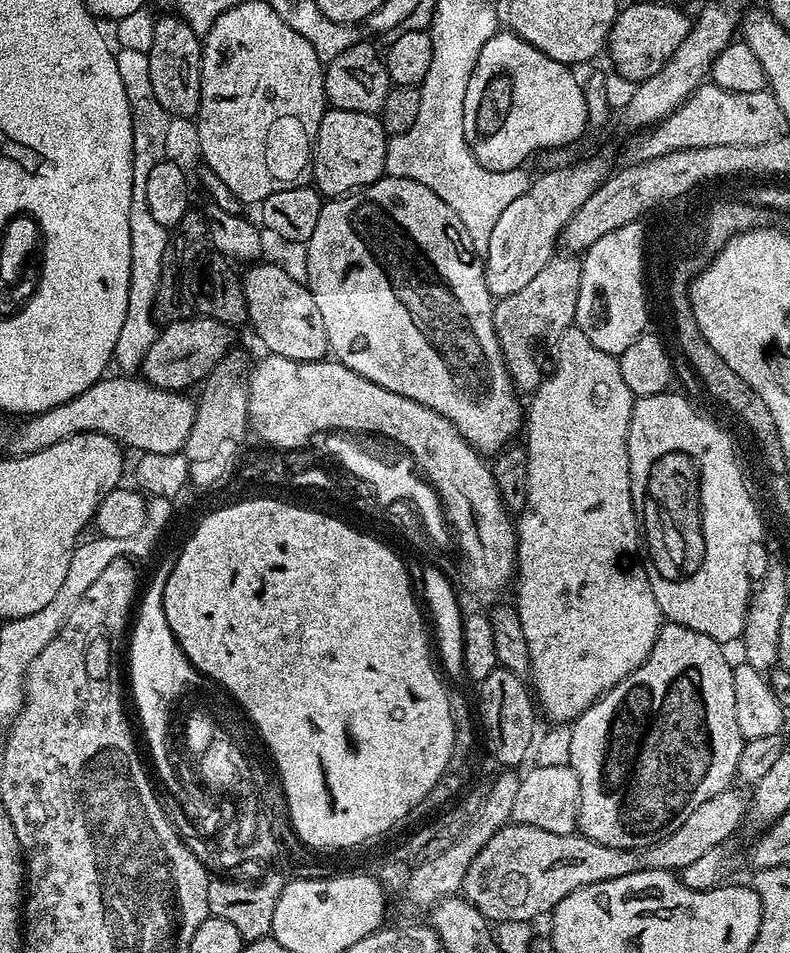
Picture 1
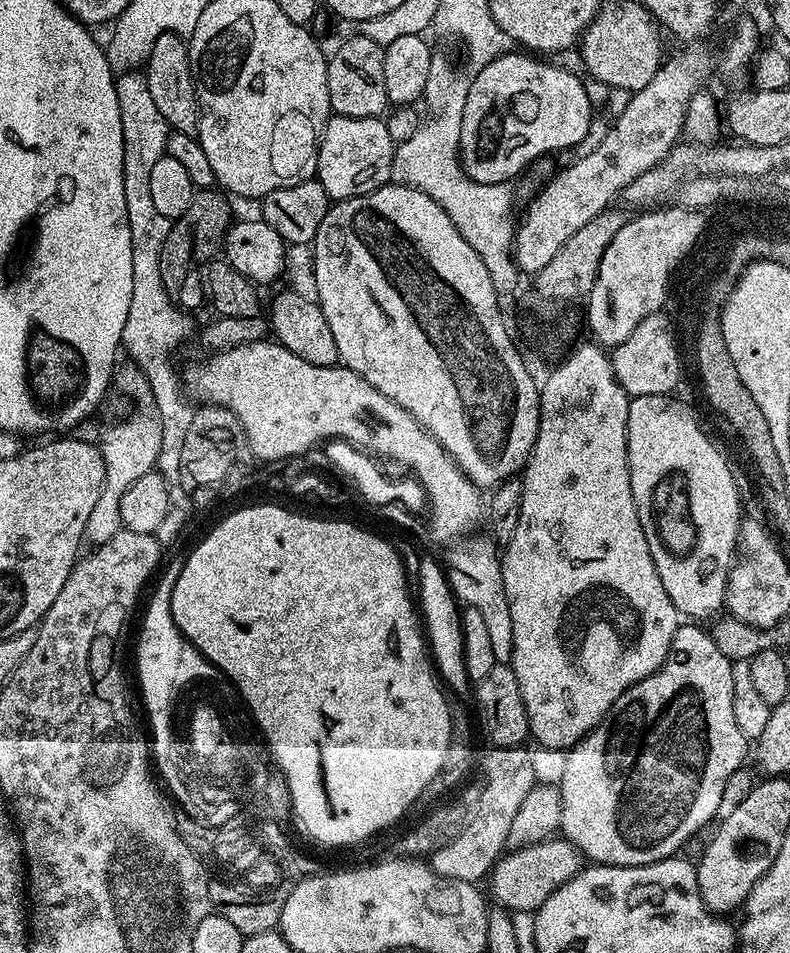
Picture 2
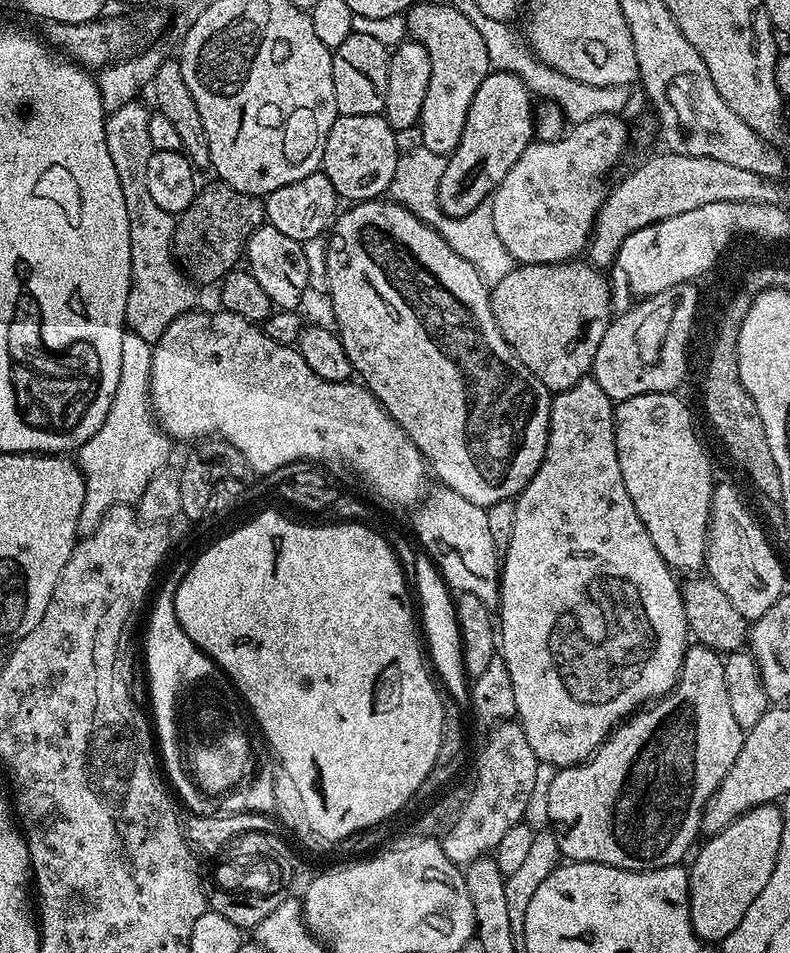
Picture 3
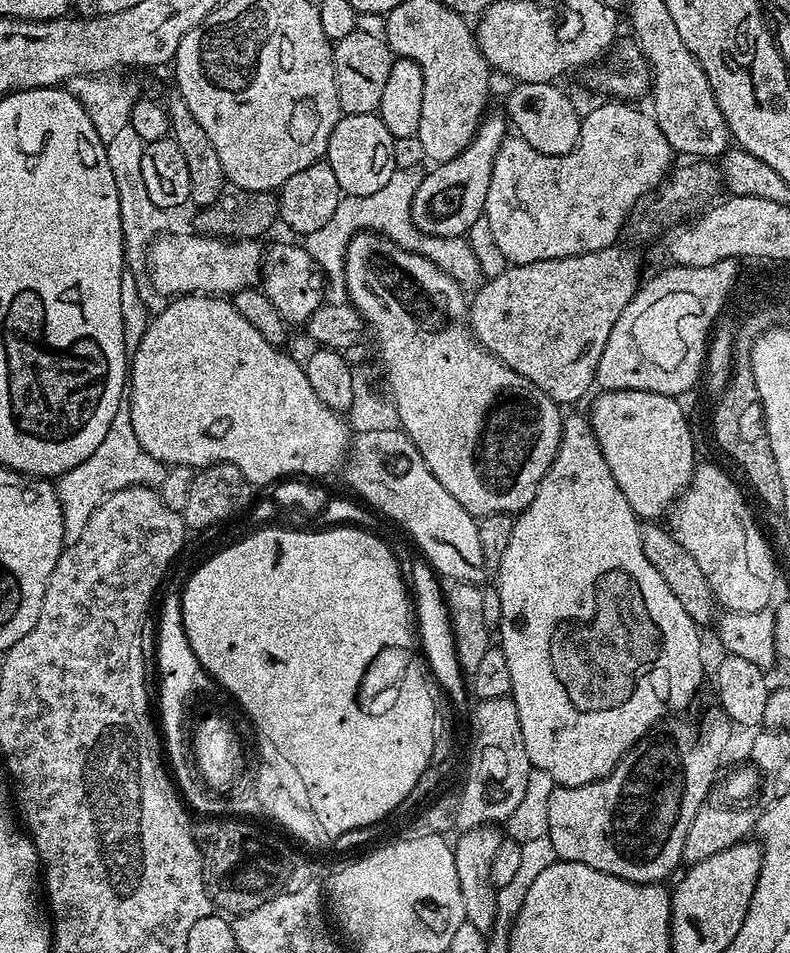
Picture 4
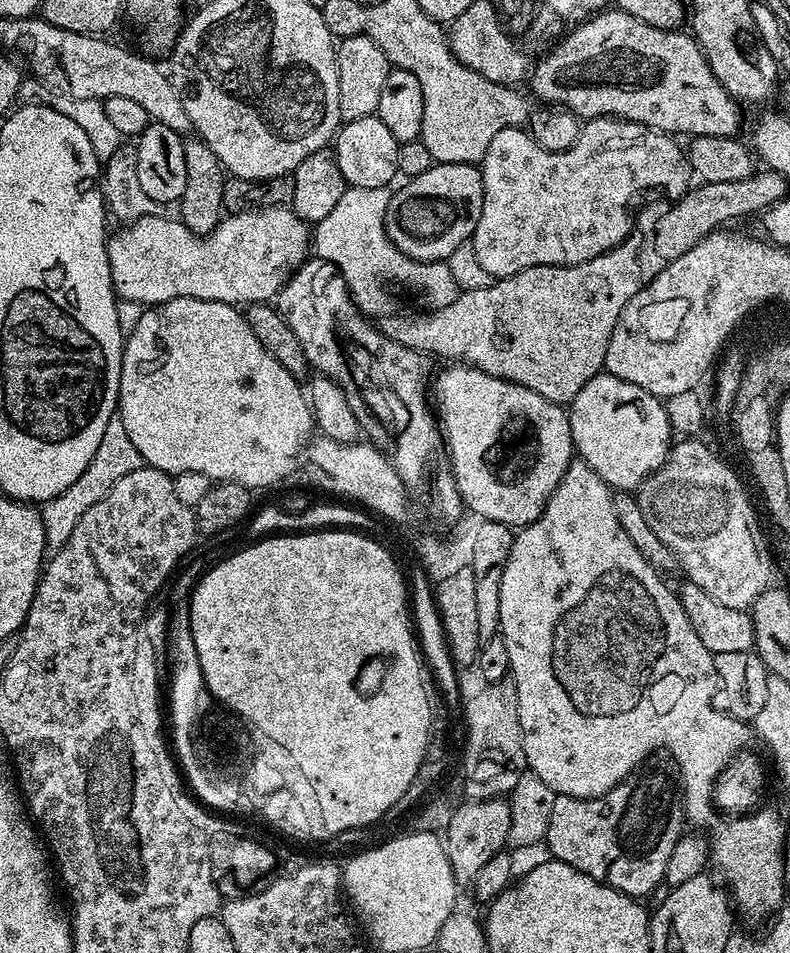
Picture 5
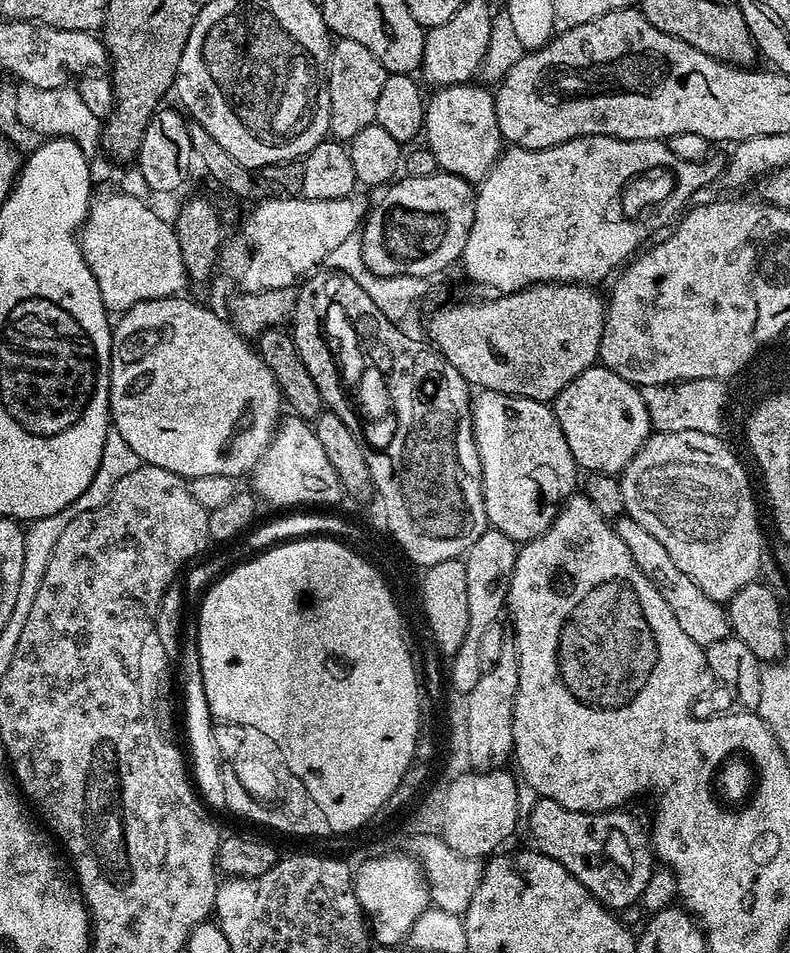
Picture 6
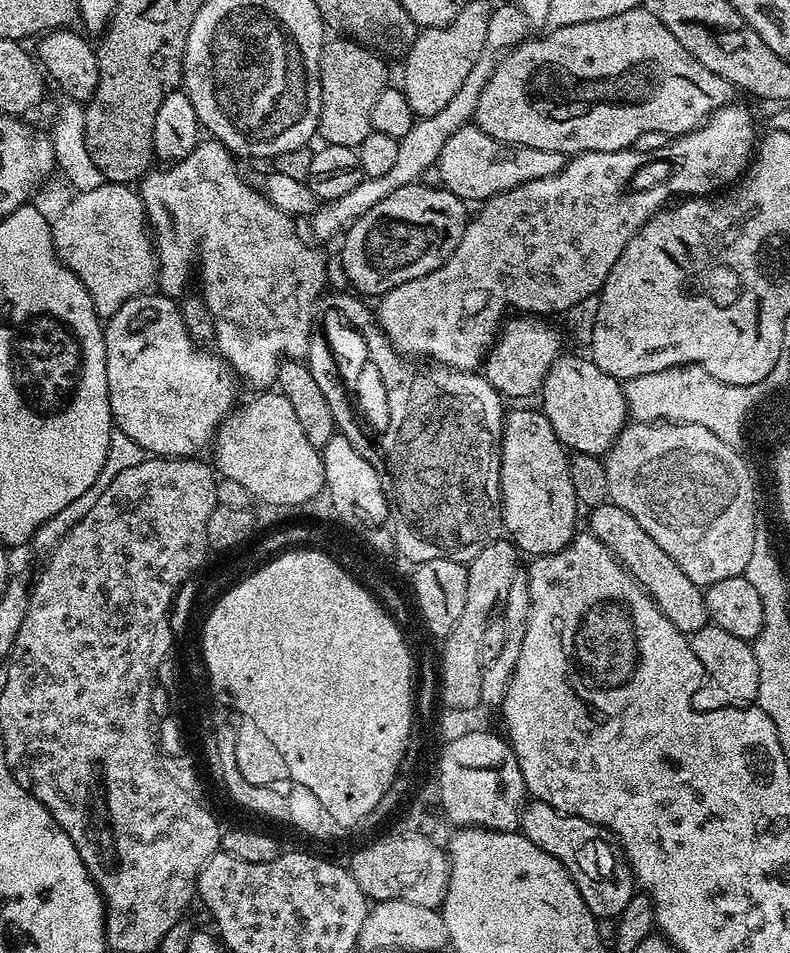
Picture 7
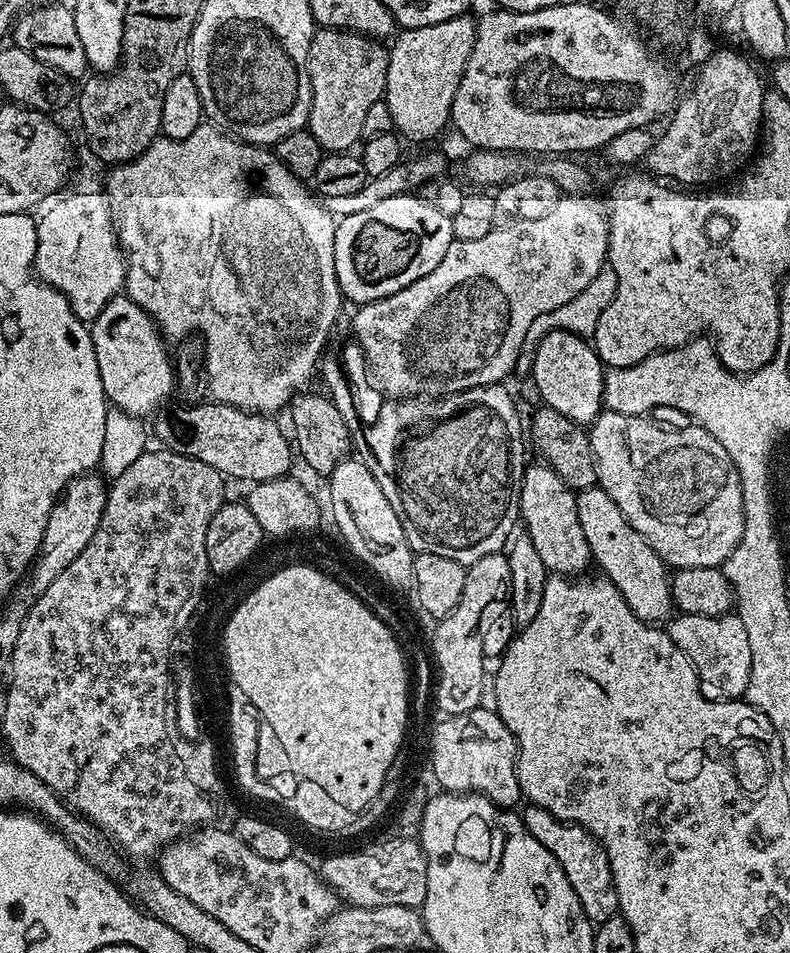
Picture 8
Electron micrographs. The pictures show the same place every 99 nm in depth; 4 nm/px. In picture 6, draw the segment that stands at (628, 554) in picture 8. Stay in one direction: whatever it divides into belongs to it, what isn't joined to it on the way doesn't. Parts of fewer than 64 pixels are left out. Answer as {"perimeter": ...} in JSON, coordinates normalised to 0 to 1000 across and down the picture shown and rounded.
{"perimeter":[[[792,539],[778,547],[777,553],[782,565],[792,569],[792,577],[797,577],[797,586],[803,586],[808,598],[813,598],[813,602],[823,607],[823,611],[835,620],[838,627],[843,627],[843,636],[853,640],[867,665],[873,665],[873,669],[878,669],[878,674],[884,674],[884,678],[892,682],[904,674],[914,674],[922,668],[924,660],[920,637],[913,631],[889,623],[889,619],[884,619],[884,611],[878,611],[878,607],[872,607],[863,602],[863,598],[858,598],[853,586],[843,581],[843,573],[838,573],[838,569],[833,569],[833,565],[823,560],[823,556],[808,552],[808,548],[803,548]]]}

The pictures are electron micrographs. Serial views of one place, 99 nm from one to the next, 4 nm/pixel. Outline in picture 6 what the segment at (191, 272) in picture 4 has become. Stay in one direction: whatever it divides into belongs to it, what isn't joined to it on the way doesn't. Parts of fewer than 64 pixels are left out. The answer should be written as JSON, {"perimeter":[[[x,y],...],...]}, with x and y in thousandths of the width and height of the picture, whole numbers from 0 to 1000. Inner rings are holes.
{"perimeter":[[[146,204],[118,209],[116,217],[111,219],[111,228],[99,244],[101,261],[124,296],[124,306],[129,308],[129,317],[138,328],[154,329],[161,323],[168,323],[175,317],[199,315],[232,307],[233,301],[239,301],[238,284],[230,275],[230,262],[225,262],[225,250],[222,238],[213,235],[184,211]],[[447,204],[438,208],[430,209],[387,209],[384,206],[378,207],[361,207],[351,206],[352,208],[344,208],[337,212],[330,211],[314,227],[309,233],[306,239],[306,246],[310,254],[314,256],[316,267],[311,265],[311,260],[306,256],[290,255],[286,260],[286,273],[289,269],[289,288],[296,294],[297,298],[304,300],[303,302],[308,307],[310,306],[337,306],[342,303],[362,303],[370,302],[382,291],[386,291],[390,286],[394,286],[408,273],[413,272],[418,267],[423,265],[430,258],[437,259],[439,257],[438,252],[447,246],[447,248],[454,242],[454,239],[459,236],[462,229],[468,220],[468,212],[456,206],[457,204]]]}

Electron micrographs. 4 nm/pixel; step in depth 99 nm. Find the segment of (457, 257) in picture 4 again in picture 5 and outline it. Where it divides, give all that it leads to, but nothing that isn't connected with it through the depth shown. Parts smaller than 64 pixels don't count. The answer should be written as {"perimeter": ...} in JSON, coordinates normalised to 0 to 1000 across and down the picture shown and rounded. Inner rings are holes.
{"perimeter":[[[437,196],[423,220],[418,220],[418,225],[413,225],[413,229],[397,237],[399,268],[430,284],[447,317],[467,334],[480,333],[492,326],[491,319],[486,316],[486,294],[491,298],[518,298],[524,305],[532,306],[543,324],[570,321],[580,308],[580,301],[577,302],[576,288],[566,281],[568,278],[562,275],[514,272],[491,253],[486,226],[495,207],[496,201],[491,197]],[[506,276],[511,276],[511,281],[506,281]]]}

